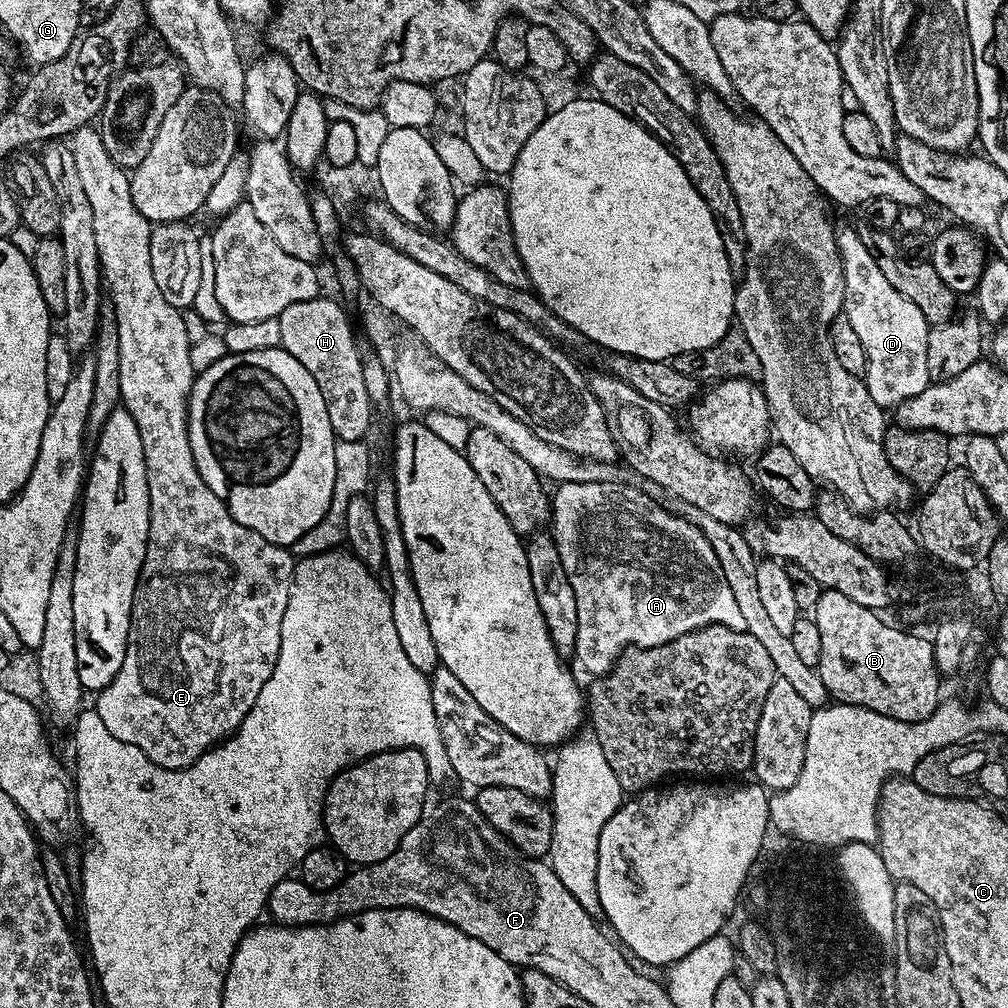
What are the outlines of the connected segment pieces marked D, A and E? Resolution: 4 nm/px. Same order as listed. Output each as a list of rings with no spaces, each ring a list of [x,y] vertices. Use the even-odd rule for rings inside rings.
[[[842,228],[837,231],[837,240],[844,267],[842,310],[850,318],[865,350],[868,393],[880,408],[892,410],[897,404],[922,394],[922,390],[928,388],[930,381],[926,366],[926,342],[930,325],[914,302],[890,286],[859,233]]]
[[[566,482],[559,485],[551,493],[550,503],[552,515],[550,517],[550,535],[558,546],[558,552],[567,564],[568,575],[572,578],[574,590],[574,602],[578,606],[578,634],[576,635],[576,651],[574,660],[577,660],[586,671],[589,677],[599,678],[611,672],[616,667],[617,660],[628,651],[629,648],[654,648],[663,644],[674,642],[676,638],[682,638],[699,628],[706,628],[711,624],[721,624],[730,630],[739,632],[746,629],[746,618],[742,618],[742,610],[738,610],[738,601],[734,599],[734,590],[730,590],[730,582],[726,582],[726,574],[710,546],[710,542],[694,526],[685,520],[683,516],[669,512],[661,501],[651,500],[645,492],[631,483],[621,482],[611,484],[610,482]]]
[[[85,126],[77,128],[70,137],[70,147],[73,152],[75,165],[78,166],[79,179],[82,181],[83,189],[86,190],[87,201],[90,202],[91,213],[94,214],[94,235],[97,242],[97,256],[100,259],[100,271],[102,273],[103,283],[112,291],[112,308],[114,319],[116,321],[116,329],[118,330],[118,378],[120,379],[120,398],[122,406],[127,409],[130,415],[134,418],[134,422],[138,426],[138,434],[142,438],[142,450],[146,458],[146,482],[148,483],[148,513],[150,514],[150,522],[148,523],[148,545],[146,546],[146,554],[142,562],[142,570],[140,577],[136,583],[134,590],[134,598],[132,599],[132,617],[130,618],[130,630],[128,631],[128,645],[126,646],[126,658],[122,658],[122,670],[118,670],[118,674],[111,680],[101,692],[95,697],[96,704],[94,704],[94,711],[98,714],[98,718],[102,718],[102,723],[106,725],[106,730],[110,730],[110,734],[114,734],[114,738],[122,738],[122,742],[130,742],[130,746],[138,746],[138,750],[142,750],[142,754],[146,754],[158,766],[163,768],[189,768],[203,752],[209,752],[210,749],[215,748],[217,744],[228,739],[233,732],[239,728],[240,723],[246,718],[246,714],[250,714],[250,710],[258,702],[258,694],[262,694],[262,686],[266,686],[266,682],[270,682],[270,674],[274,674],[274,666],[278,662],[278,650],[282,646],[282,614],[286,614],[286,606],[290,602],[290,590],[292,589],[292,569],[294,567],[294,557],[287,547],[270,542],[266,538],[262,538],[262,534],[258,534],[254,530],[250,530],[246,526],[242,526],[230,514],[228,507],[222,502],[222,498],[218,498],[218,494],[214,494],[214,490],[210,490],[210,486],[206,486],[206,482],[202,482],[202,474],[198,472],[198,466],[194,460],[194,454],[190,448],[190,438],[188,437],[188,395],[192,392],[192,383],[196,381],[198,375],[195,368],[190,362],[190,350],[194,343],[193,337],[188,337],[188,324],[184,321],[185,313],[179,308],[170,306],[170,302],[166,302],[166,298],[162,298],[162,290],[158,290],[158,282],[154,282],[154,270],[150,270],[150,234],[153,230],[153,225],[147,218],[138,210],[138,206],[134,206],[134,198],[132,197],[132,181],[129,173],[118,166],[118,162],[114,162],[114,158],[110,158],[110,154],[106,150],[106,146],[102,142],[99,131],[95,127]]]

